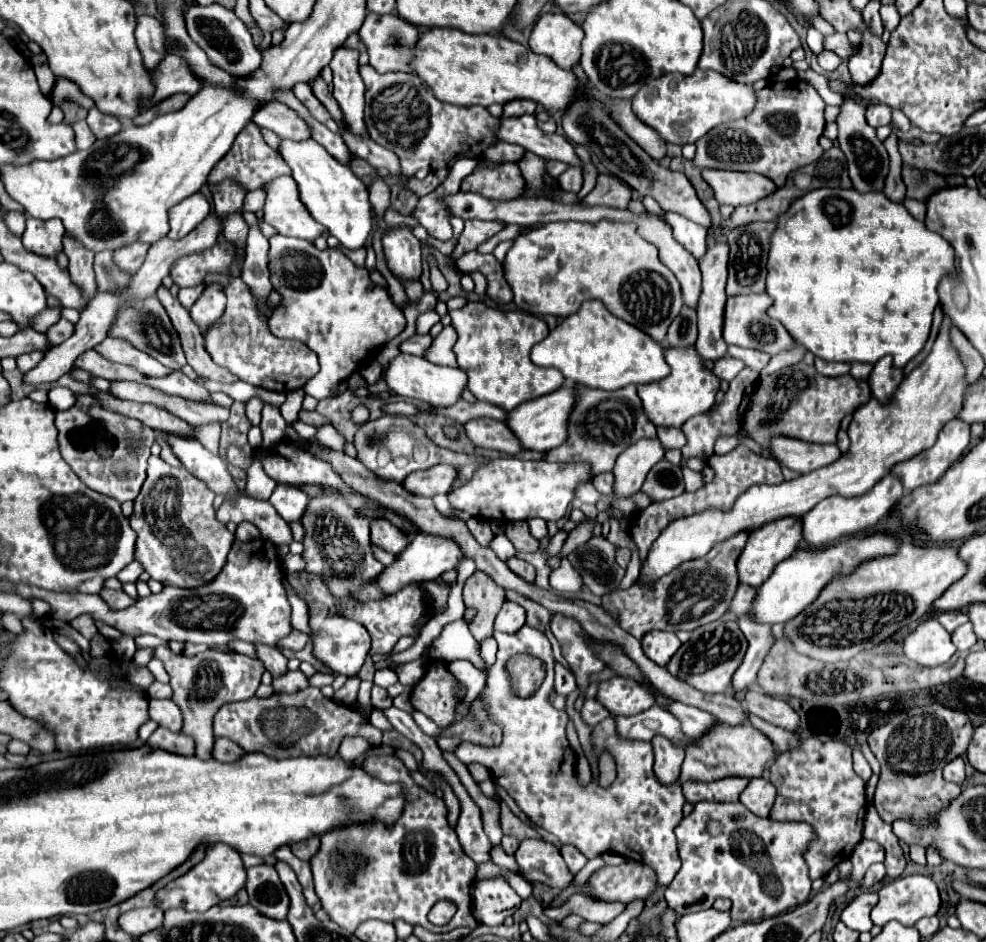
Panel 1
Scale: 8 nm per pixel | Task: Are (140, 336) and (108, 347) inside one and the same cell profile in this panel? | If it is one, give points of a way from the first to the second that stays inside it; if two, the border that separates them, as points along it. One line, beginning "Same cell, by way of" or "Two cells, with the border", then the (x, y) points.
Two cells, with the border (109, 336), (131, 341), (132, 345), (145, 351), (172, 371)

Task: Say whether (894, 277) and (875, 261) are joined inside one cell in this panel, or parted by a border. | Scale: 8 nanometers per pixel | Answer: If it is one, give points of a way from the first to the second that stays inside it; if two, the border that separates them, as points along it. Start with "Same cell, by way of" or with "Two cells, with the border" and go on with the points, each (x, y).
Same cell, by way of (885, 271)

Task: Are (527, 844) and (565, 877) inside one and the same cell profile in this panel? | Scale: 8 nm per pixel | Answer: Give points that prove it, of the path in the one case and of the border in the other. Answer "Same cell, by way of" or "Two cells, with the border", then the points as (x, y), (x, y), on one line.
Same cell, by way of (531, 846)

